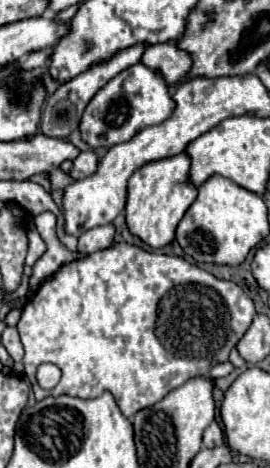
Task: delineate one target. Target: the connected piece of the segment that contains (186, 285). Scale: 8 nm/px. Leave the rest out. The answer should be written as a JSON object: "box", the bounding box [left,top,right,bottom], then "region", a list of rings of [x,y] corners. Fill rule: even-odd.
{"box":[16,243,254,419],"region":[[[116,243],[90,253],[86,259],[76,259],[60,267],[58,275],[54,273],[54,277],[24,305],[16,327],[24,345],[22,365],[36,399],[48,395],[96,399],[104,391],[110,391],[122,415],[130,419],[140,409],[164,399],[188,379],[208,375],[214,365],[228,361],[230,351],[244,337],[254,317],[254,303],[240,285],[216,279],[212,273],[182,257],[148,253],[128,243]],[[40,363],[54,363],[62,371],[62,379],[52,391],[44,391],[36,383],[36,369]]]}

